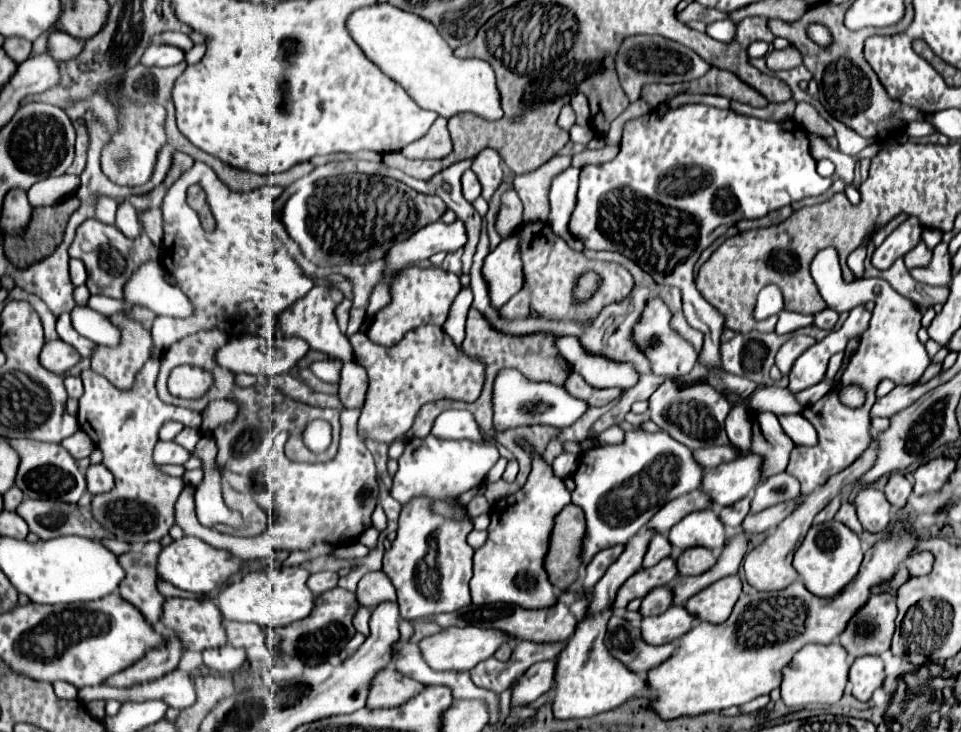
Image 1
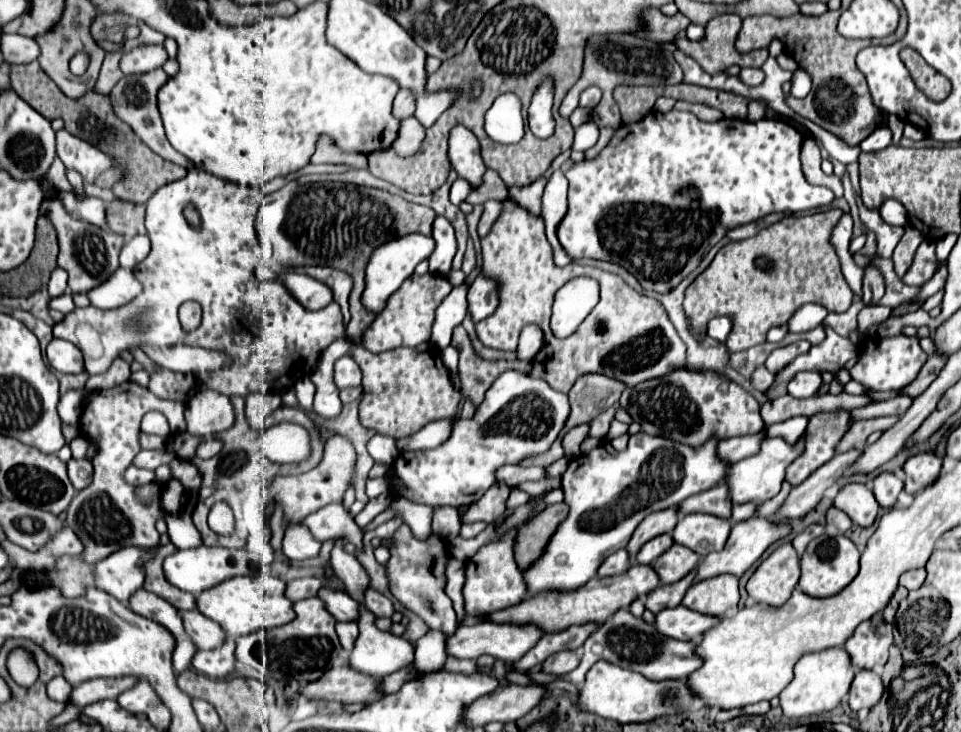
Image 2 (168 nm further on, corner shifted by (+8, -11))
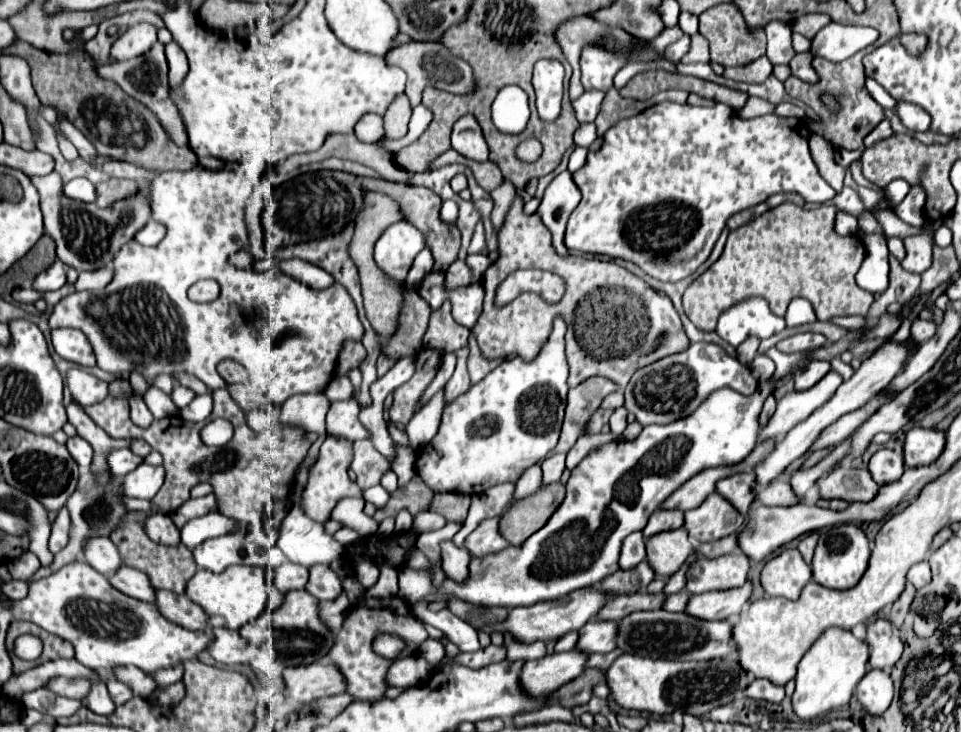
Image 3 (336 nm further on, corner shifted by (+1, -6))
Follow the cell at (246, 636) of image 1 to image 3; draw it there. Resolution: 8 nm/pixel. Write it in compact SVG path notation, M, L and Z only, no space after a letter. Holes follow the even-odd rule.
M156 590L156 606L162 612L164 618L170 622L184 626L194 632L206 632L208 628L208 616L202 608L198 608L194 602L190 602L186 596L168 592L168 590Z

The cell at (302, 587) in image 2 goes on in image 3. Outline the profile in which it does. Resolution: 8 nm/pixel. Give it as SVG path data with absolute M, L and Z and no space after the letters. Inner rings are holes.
M286 562L286 564L278 566L278 568L274 568L274 574L272 574L272 570L268 572L268 580L274 582L274 586L282 594L286 594L290 590L302 590L302 588L306 588L308 578L310 578L308 568L292 564L292 562Z

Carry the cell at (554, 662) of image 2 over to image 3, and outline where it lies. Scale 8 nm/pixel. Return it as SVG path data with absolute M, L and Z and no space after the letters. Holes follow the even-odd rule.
M588 622L578 630L576 648L584 654L606 654L616 648L616 624L614 622Z

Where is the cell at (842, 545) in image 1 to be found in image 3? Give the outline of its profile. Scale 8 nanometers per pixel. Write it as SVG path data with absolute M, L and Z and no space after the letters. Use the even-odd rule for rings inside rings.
M836 524L820 534L820 542L816 546L814 558L812 558L812 580L816 584L822 584L832 590L848 590L852 588L862 574L866 572L870 558L870 544L862 528L854 524Z

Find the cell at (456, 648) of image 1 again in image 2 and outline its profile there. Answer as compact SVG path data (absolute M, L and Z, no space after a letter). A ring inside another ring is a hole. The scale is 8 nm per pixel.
M483 621L479 625L473 627L459 627L457 633L447 641L445 651L449 655L455 657L467 657L467 659L477 659L483 653L489 653L497 659L503 659L505 663L517 663L531 647L535 647L535 643L541 639L543 631L533 625L533 623L525 623L525 625L517 625L517 623L493 623L493 621Z

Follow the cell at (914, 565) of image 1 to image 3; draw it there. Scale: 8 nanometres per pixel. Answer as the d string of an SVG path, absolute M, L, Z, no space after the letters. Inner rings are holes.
M918 562L908 570L908 582L916 586L916 590L920 590L922 586L926 586L930 582L930 564L928 562Z

